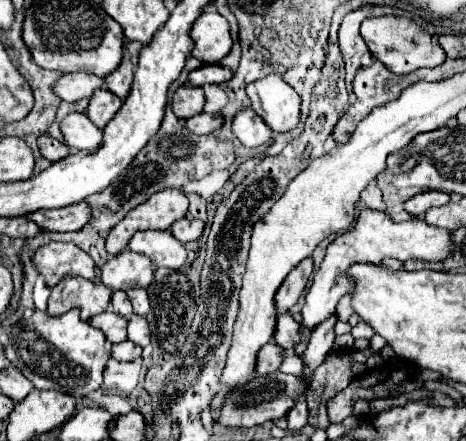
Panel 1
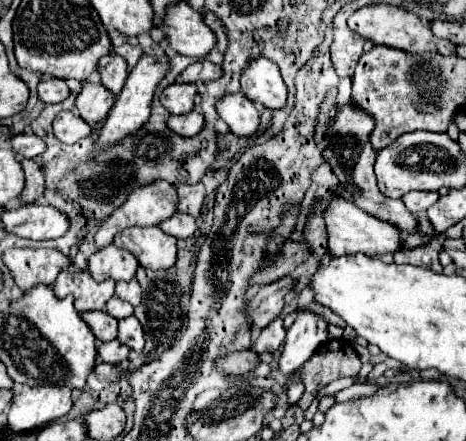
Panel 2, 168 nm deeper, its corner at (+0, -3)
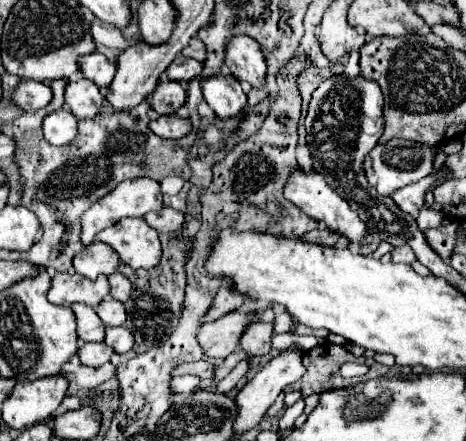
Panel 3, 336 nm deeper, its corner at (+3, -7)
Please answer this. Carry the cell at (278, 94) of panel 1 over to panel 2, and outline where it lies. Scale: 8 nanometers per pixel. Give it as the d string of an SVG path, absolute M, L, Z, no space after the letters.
M263 55L249 59L241 73L241 91L269 109L281 109L287 101L287 87L279 75L279 67Z

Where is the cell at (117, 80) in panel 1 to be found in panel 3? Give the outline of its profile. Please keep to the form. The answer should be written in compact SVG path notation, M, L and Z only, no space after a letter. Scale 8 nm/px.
M98 51L80 57L78 67L80 67L82 75L88 77L90 81L94 81L98 87L108 87L112 83L112 79L114 79L114 73L116 73L116 65L112 65Z

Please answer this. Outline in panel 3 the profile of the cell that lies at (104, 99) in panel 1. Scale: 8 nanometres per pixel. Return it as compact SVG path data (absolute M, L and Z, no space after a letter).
M78 77L66 85L66 105L76 119L92 119L100 113L104 99L100 95L100 89L90 79Z

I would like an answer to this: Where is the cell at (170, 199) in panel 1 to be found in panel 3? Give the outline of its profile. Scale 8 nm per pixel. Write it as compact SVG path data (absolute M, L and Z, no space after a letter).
M138 177L138 179L126 179L120 183L110 195L104 195L98 203L94 203L84 215L82 215L82 243L90 245L96 235L104 227L112 227L112 223L118 223L124 217L144 217L150 211L160 211L162 205L162 191L160 183L150 177Z

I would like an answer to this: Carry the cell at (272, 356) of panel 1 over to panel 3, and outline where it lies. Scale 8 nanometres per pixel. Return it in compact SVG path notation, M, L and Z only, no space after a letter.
M210 361L182 363L182 365L178 365L178 367L172 371L172 375L198 375L198 377L202 377L202 379L210 379L210 377L214 377L214 373L216 373L216 369L214 369L214 365L212 365Z

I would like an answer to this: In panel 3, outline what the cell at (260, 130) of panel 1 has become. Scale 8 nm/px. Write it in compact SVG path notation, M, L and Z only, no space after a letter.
M216 75L204 79L202 93L216 117L230 119L246 109L246 95L232 75Z

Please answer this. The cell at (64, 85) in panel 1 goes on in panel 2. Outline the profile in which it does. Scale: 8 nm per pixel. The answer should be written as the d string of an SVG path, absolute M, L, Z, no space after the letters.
M45 77L37 85L37 95L43 103L61 103L63 99L67 99L71 95L71 89L67 87L67 83L63 79Z

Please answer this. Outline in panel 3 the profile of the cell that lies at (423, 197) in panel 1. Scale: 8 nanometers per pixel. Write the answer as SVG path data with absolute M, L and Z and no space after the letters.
M442 166L437 173L420 179L418 183L412 183L412 185L406 185L404 189L394 191L394 193L392 193L392 199L396 201L396 205L398 205L402 211L406 211L406 213L410 213L410 215L418 215L418 211L424 207L424 195L426 195L426 191L432 187L434 182L447 175L448 172L449 169Z

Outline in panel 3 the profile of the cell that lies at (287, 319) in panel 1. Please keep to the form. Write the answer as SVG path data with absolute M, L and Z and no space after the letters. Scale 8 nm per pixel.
M256 321L252 323L242 339L240 339L240 347L250 355L250 357L262 357L262 355L268 355L270 349L272 349L272 335L274 335L274 329L270 323L264 323L264 321Z

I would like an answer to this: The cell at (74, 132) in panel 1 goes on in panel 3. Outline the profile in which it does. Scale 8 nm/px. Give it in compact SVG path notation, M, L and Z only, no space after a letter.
M58 109L50 115L46 115L42 131L44 131L44 137L48 143L68 145L76 137L76 127L78 127L78 119L70 111Z

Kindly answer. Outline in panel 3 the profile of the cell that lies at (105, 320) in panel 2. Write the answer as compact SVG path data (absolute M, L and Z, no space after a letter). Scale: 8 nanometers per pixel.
M74 303L70 307L76 315L78 321L78 339L84 343L90 341L104 341L104 323L100 323L100 317L96 315L96 311L90 305L82 305L82 303Z

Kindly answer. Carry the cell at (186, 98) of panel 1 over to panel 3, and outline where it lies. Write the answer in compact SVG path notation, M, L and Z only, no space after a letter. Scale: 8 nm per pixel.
M178 81L160 83L152 93L152 109L158 115L172 115L186 103L186 89Z

